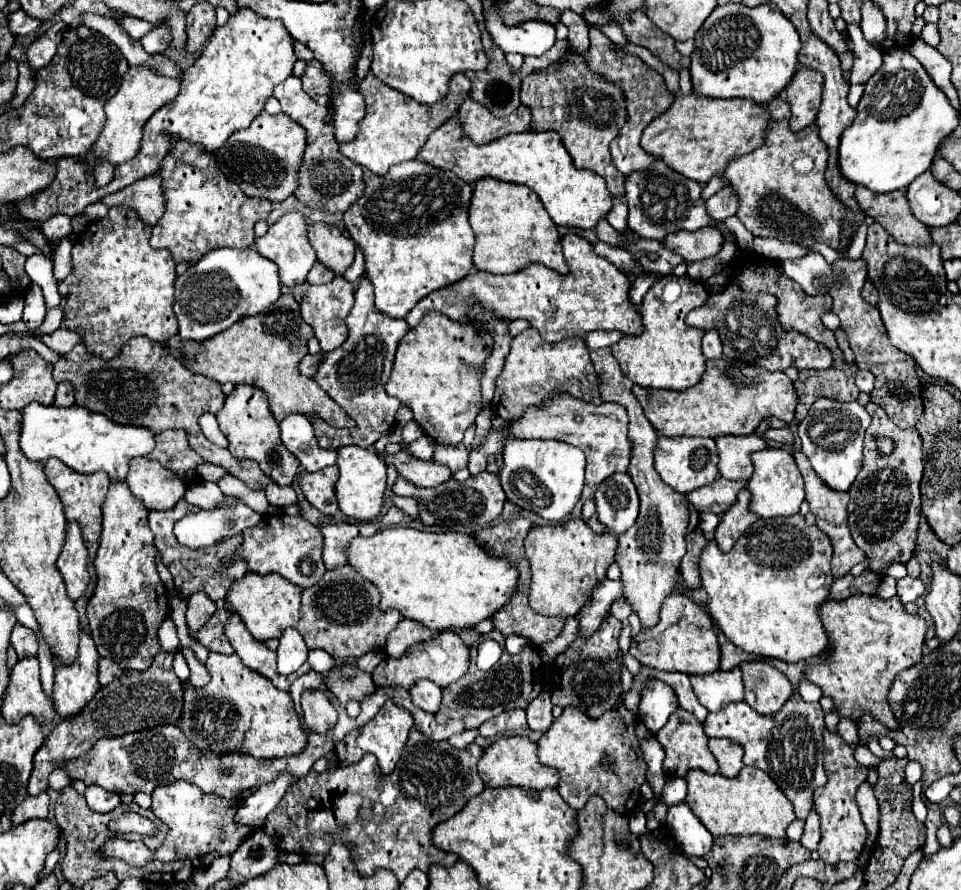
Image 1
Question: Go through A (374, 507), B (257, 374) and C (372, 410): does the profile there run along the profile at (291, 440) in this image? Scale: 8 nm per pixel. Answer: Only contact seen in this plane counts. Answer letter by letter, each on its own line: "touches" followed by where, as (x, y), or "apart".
A: touches (336, 456)
B: touches (294, 412)
C: touches (315, 437)

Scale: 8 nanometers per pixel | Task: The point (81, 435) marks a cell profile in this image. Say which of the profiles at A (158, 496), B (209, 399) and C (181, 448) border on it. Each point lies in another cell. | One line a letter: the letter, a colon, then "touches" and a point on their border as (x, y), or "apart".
A: touches (128, 464)
B: touches (114, 420)
C: touches (154, 443)

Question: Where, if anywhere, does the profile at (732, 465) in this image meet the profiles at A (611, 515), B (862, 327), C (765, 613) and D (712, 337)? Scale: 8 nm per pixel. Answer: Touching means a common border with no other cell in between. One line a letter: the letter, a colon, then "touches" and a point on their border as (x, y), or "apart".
A: apart
B: apart
C: apart
D: apart

